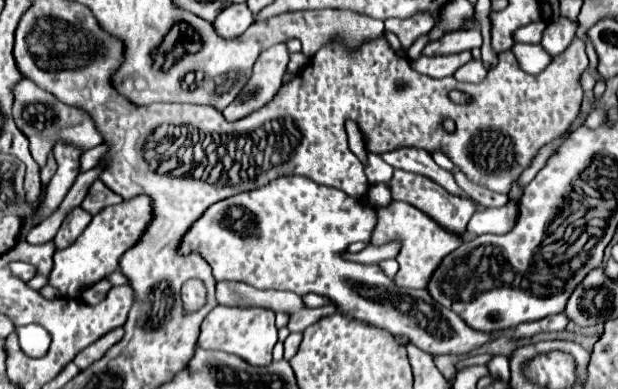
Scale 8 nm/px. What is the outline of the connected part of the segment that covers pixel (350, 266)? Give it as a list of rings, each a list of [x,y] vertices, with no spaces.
[[[295,174],[281,176],[277,180],[271,180],[263,188],[231,196],[209,206],[207,212],[203,212],[203,216],[199,216],[195,224],[191,224],[191,228],[187,230],[187,236],[183,236],[183,240],[179,242],[177,252],[183,256],[189,252],[197,252],[199,256],[203,256],[203,260],[207,260],[207,264],[213,268],[215,280],[235,280],[255,288],[289,290],[299,296],[309,292],[325,296],[343,316],[369,322],[373,326],[389,330],[391,334],[403,334],[419,350],[431,356],[467,354],[483,346],[491,338],[501,336],[501,332],[495,332],[495,334],[475,332],[455,312],[435,302],[427,290],[399,288],[391,278],[383,274],[379,264],[357,264],[357,262],[345,260],[343,252],[347,250],[349,244],[371,242],[371,234],[377,224],[375,212],[377,212],[375,206],[357,204],[343,190],[315,184],[311,178],[305,178],[305,176],[295,176]]]

